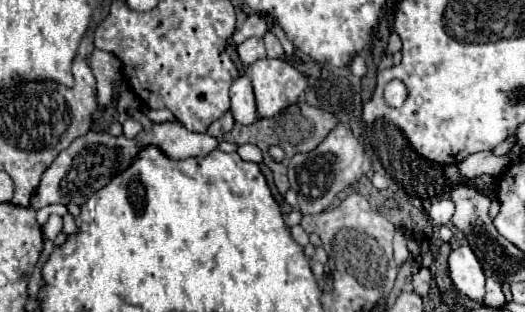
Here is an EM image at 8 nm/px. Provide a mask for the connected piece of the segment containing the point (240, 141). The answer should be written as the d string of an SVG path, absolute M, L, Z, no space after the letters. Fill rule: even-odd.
M297 101L297 103L293 103L291 107L287 107L283 113L277 113L277 115L271 117L271 119L257 119L253 125L247 125L247 127L241 125L241 123L235 123L235 127L233 127L231 133L229 133L229 139L231 139L233 143L237 143L237 145L245 145L245 143L255 143L255 145L259 145L261 151L263 151L263 157L265 157L265 165L273 171L275 185L277 185L279 193L285 195L285 191L289 189L289 181L287 181L287 161L289 161L295 153L309 153L309 151L313 151L313 149L325 139L325 135L329 135L329 131L331 131L337 123L339 123L339 121L337 121L337 117L335 117L333 113L323 111L323 109L319 109L319 107L311 107L311 105L307 105L305 101ZM269 145L279 145L279 147L285 151L285 155L287 155L285 163L277 163L277 161L273 161L273 159L269 157L269 153L267 153L267 147L269 147Z

